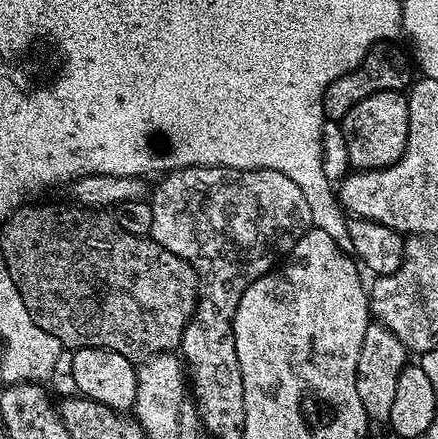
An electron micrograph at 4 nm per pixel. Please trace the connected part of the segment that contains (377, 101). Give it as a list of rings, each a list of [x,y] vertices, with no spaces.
[[[383,91],[358,101],[342,120],[347,162],[358,171],[373,171],[394,165],[402,157],[408,140],[408,101],[399,91]]]

